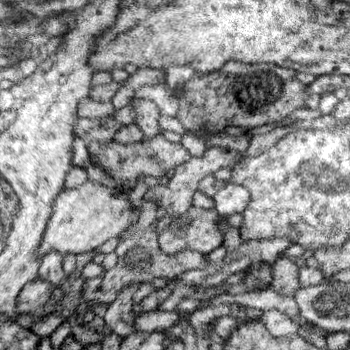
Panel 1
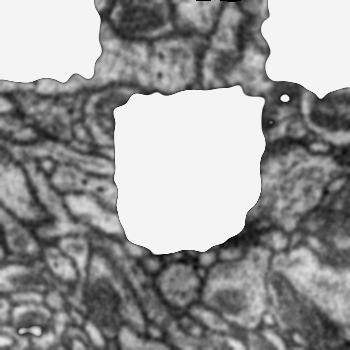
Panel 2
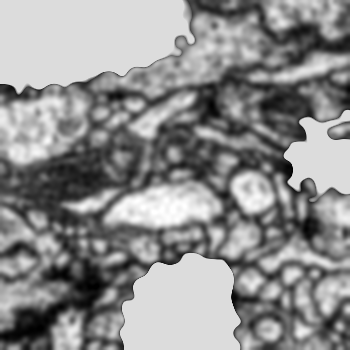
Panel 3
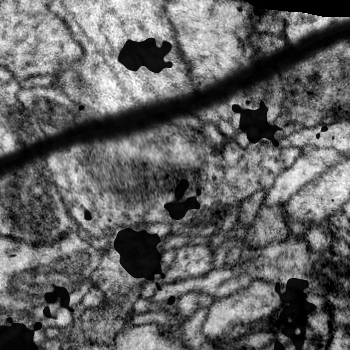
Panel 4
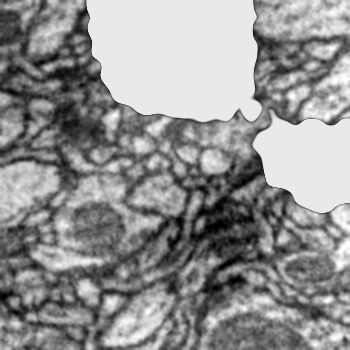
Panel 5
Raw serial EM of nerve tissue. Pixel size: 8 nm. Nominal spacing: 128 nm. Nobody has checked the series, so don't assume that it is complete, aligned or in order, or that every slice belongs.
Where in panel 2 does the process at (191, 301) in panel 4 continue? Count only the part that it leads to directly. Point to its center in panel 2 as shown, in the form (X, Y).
(192, 327)

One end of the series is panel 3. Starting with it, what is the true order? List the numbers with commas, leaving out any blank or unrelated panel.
3, 1, 5, 2, 4

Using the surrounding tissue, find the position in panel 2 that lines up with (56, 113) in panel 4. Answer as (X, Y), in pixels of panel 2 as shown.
(348, 114)

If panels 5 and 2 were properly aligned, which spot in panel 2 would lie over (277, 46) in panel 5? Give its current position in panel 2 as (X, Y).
(63, 107)

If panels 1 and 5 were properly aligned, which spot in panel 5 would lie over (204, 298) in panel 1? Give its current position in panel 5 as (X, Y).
(181, 264)

